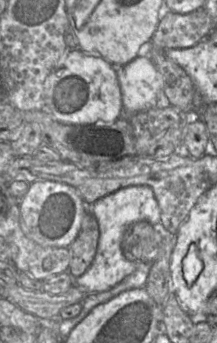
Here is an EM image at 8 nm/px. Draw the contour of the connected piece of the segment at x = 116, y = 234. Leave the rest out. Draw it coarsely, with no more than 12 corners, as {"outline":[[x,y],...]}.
{"outline":[[149,186],[121,188],[92,205],[96,254],[74,279],[87,294],[109,290],[138,262],[121,249],[140,221],[160,228]]}

